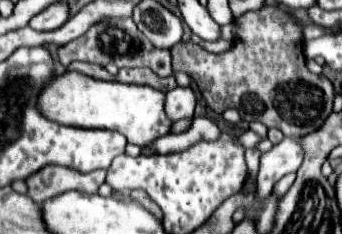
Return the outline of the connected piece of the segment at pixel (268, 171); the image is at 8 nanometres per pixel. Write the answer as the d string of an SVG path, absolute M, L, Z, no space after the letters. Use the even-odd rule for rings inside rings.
M285 138L281 144L261 154L261 164L259 164L261 172L257 174L257 194L261 198L269 196L275 182L289 172L297 172L301 162L303 162L303 150L295 138Z

